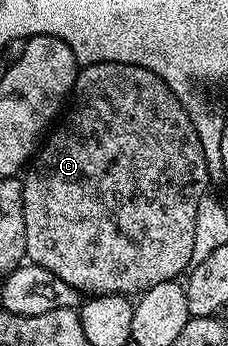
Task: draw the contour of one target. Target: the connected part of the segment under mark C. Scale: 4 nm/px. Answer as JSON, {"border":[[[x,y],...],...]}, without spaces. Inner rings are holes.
{"border":[[[118,62],[83,65],[76,73],[74,95],[71,97],[67,112],[63,119],[55,125],[56,133],[54,133],[54,128],[51,135],[47,137],[48,145],[46,145],[46,140],[22,176],[24,181],[22,198],[26,218],[25,257],[31,263],[46,266],[46,270],[50,270],[50,274],[54,274],[62,282],[70,282],[70,286],[74,286],[81,294],[131,297],[133,294],[139,294],[148,288],[158,286],[158,282],[170,282],[183,277],[193,263],[192,255],[196,237],[194,214],[198,214],[198,202],[209,191],[208,184],[210,185],[210,177],[207,174],[207,162],[210,156],[209,153],[204,153],[206,145],[198,134],[195,119],[192,119],[190,114],[186,114],[186,110],[180,99],[174,94],[174,90],[170,90],[170,86],[166,86],[166,82],[162,82],[162,78],[158,78],[158,74],[154,74],[142,66],[130,66]]]}

